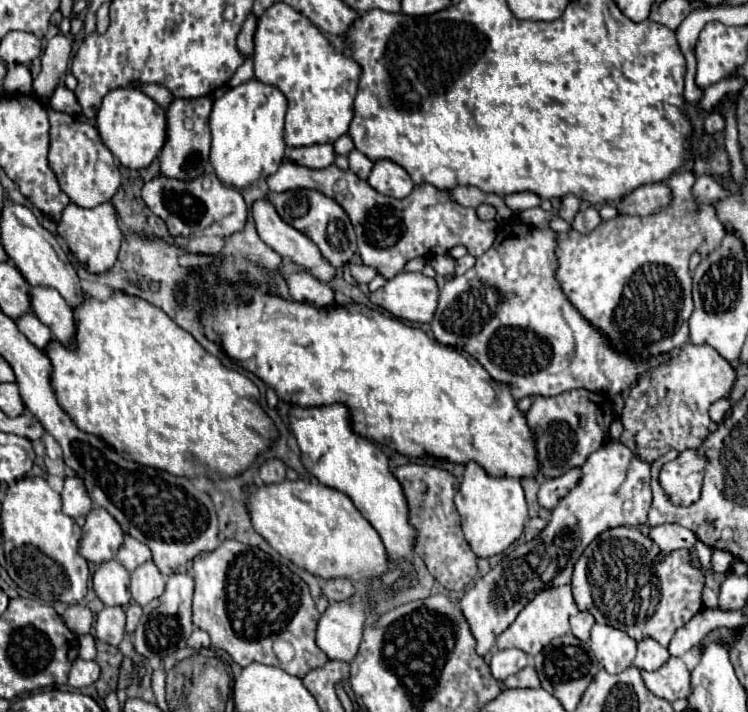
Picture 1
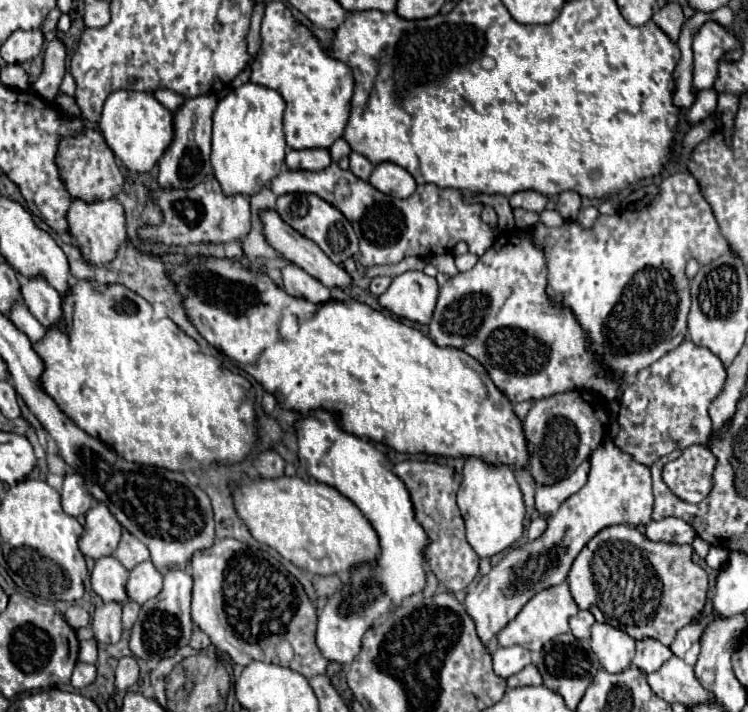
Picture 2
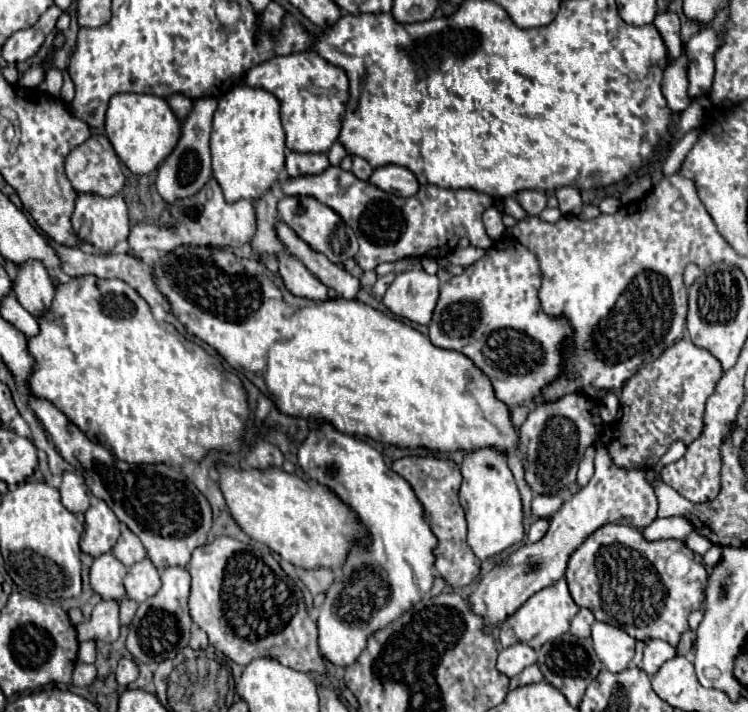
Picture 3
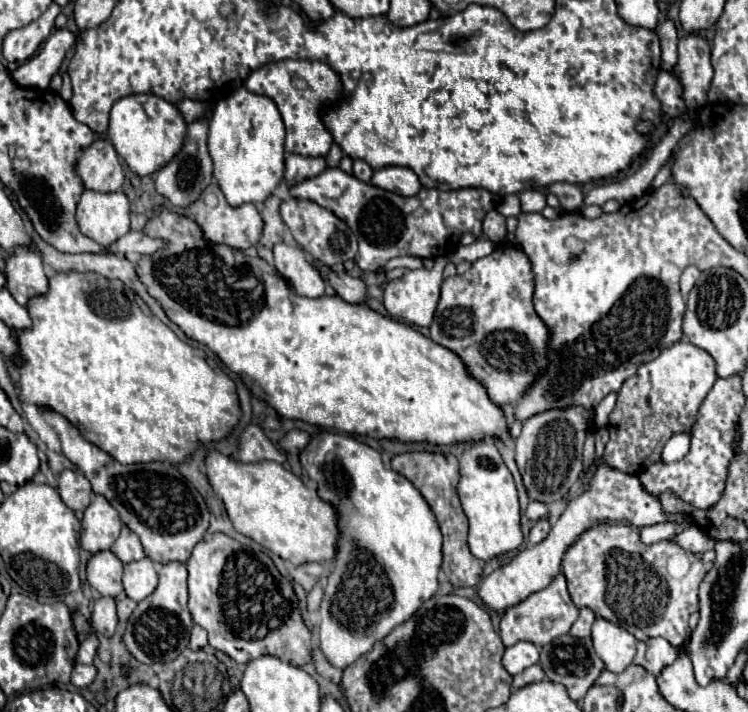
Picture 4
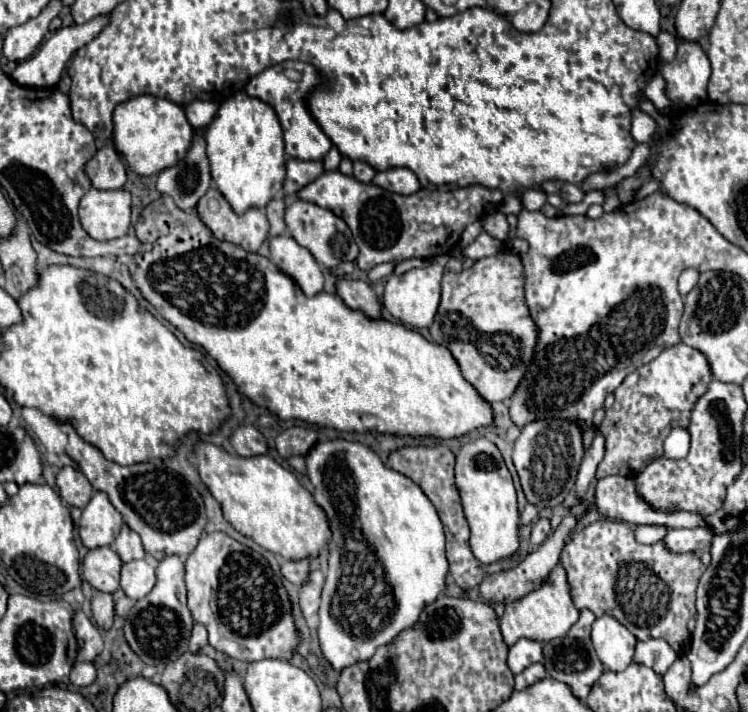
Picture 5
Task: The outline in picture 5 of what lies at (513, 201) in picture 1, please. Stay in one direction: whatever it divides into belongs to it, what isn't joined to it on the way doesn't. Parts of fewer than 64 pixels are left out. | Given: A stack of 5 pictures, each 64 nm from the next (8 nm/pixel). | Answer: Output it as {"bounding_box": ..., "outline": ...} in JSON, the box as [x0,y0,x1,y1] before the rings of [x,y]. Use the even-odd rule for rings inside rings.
{"bounding_box":[520,188,546,210],"outline":[[[530,188],[520,194],[520,200],[526,210],[540,210],[546,204],[546,194],[540,188]]]}

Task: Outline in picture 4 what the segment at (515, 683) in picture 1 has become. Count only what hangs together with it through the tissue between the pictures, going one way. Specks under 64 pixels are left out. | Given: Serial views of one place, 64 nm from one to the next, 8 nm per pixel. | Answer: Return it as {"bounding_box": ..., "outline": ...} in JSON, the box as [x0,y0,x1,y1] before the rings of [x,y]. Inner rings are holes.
{"bounding_box":[512,664,544,690],"outline":[[[534,664],[534,666],[530,666],[530,668],[526,668],[524,672],[520,672],[520,674],[514,676],[512,688],[518,690],[518,688],[522,688],[522,686],[526,686],[526,684],[534,684],[534,682],[540,682],[540,680],[544,680],[544,672],[542,672],[540,664]]]}

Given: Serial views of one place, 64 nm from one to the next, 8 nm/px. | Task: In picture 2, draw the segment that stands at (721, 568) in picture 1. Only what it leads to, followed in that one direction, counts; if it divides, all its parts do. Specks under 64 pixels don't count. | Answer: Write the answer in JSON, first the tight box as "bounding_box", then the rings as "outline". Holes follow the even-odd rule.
{"bounding_box":[706,548,728,570],"outline":[[[710,548],[710,552],[708,552],[708,556],[706,556],[706,564],[710,566],[710,568],[714,568],[714,570],[720,570],[720,566],[726,562],[726,558],[728,558],[728,552],[724,550],[724,548]]]}

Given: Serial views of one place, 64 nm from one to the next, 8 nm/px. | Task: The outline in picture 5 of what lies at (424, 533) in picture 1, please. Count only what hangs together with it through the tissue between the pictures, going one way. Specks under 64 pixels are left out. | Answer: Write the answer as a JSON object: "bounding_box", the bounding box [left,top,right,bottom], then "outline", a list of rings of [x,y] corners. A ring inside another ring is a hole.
{"bounding_box":[388,446,486,590],"outline":[[[404,446],[400,450],[394,450],[388,456],[388,466],[412,478],[412,482],[416,482],[424,490],[424,494],[430,498],[430,502],[436,506],[440,520],[444,524],[444,532],[446,532],[446,556],[450,562],[450,574],[454,576],[456,584],[464,590],[478,586],[482,578],[486,576],[486,570],[474,558],[468,544],[470,530],[468,530],[468,522],[462,512],[460,496],[454,484],[454,454],[446,446]]]}

